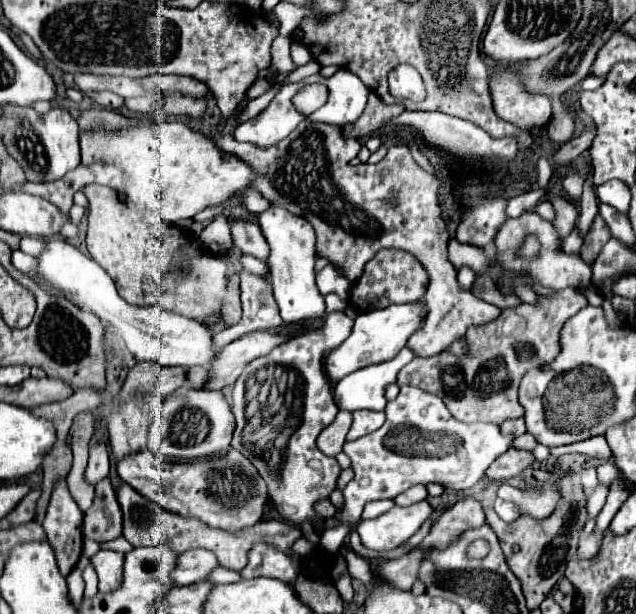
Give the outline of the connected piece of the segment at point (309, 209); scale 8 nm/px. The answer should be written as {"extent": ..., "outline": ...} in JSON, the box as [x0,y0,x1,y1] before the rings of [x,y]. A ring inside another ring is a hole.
{"extent":[210,119,500,357],"outline":[[[304,119],[290,137],[268,149],[238,143],[232,135],[210,139],[222,153],[240,157],[240,161],[252,167],[256,179],[250,187],[264,195],[264,199],[312,223],[316,229],[316,253],[328,257],[332,265],[342,267],[350,281],[360,277],[364,265],[380,249],[402,249],[422,263],[430,277],[430,287],[424,295],[430,313],[420,333],[414,333],[406,345],[416,357],[432,357],[440,353],[444,345],[462,337],[470,325],[484,325],[496,319],[500,315],[496,305],[460,289],[456,281],[456,269],[446,253],[450,235],[438,207],[440,179],[420,169],[406,145],[392,145],[386,157],[376,165],[360,163],[352,167],[340,141],[332,143],[328,137],[342,139],[342,129]],[[388,197],[398,197],[398,205],[390,205],[386,201]]]}

